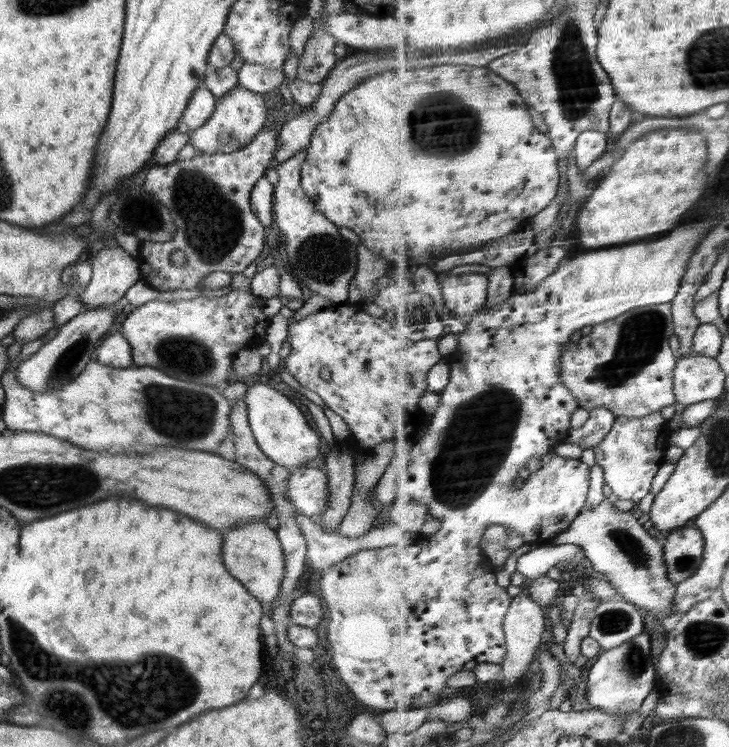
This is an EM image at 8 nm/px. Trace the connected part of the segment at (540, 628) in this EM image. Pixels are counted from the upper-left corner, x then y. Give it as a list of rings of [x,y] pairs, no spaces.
[[[520,593],[514,597],[514,604],[511,606],[508,617],[506,617],[506,632],[508,634],[509,654],[503,662],[503,680],[499,681],[502,686],[514,684],[516,680],[520,680],[522,676],[531,676],[530,664],[534,662],[536,652],[545,647],[544,641],[549,635],[546,630],[548,622],[546,622],[547,613],[540,603],[536,602],[529,594]]]

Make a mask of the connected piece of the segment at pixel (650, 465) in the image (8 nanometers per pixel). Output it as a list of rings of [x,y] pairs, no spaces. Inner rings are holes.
[[[658,412],[646,418],[620,415],[608,438],[595,448],[596,461],[605,472],[605,482],[619,499],[634,500],[639,505],[651,493],[654,478],[665,462],[664,452],[668,448],[671,433],[669,421]]]

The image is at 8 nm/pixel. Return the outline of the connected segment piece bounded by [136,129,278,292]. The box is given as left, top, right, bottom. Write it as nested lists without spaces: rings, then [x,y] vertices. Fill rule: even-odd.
[[[262,129],[240,150],[230,153],[200,153],[188,160],[176,160],[167,165],[155,165],[148,170],[143,189],[154,195],[164,206],[168,207],[175,224],[175,233],[169,241],[144,241],[139,247],[136,258],[140,264],[141,280],[160,292],[167,290],[192,290],[204,288],[203,277],[212,272],[243,272],[248,269],[264,250],[267,230],[250,208],[251,190],[259,178],[265,175],[278,148],[278,133]],[[181,250],[186,257],[184,266],[174,266],[170,262],[172,253]]]

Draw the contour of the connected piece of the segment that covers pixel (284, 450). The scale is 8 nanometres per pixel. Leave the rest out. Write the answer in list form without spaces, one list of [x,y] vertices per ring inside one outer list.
[[[256,383],[247,387],[243,401],[246,403],[249,425],[257,445],[270,460],[279,466],[286,468],[305,466],[308,461],[324,454],[325,448],[322,445],[322,438],[319,437],[319,432],[313,430],[308,414],[302,413],[303,406],[288,395],[284,395],[284,392],[270,387],[268,383]]]

